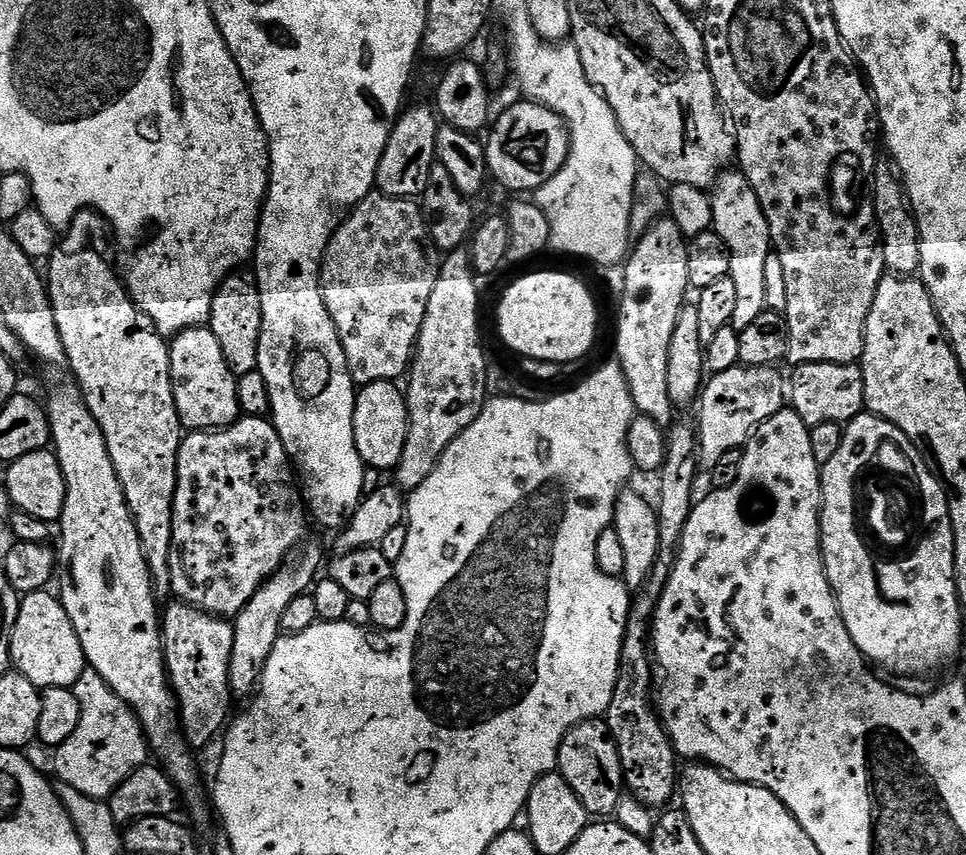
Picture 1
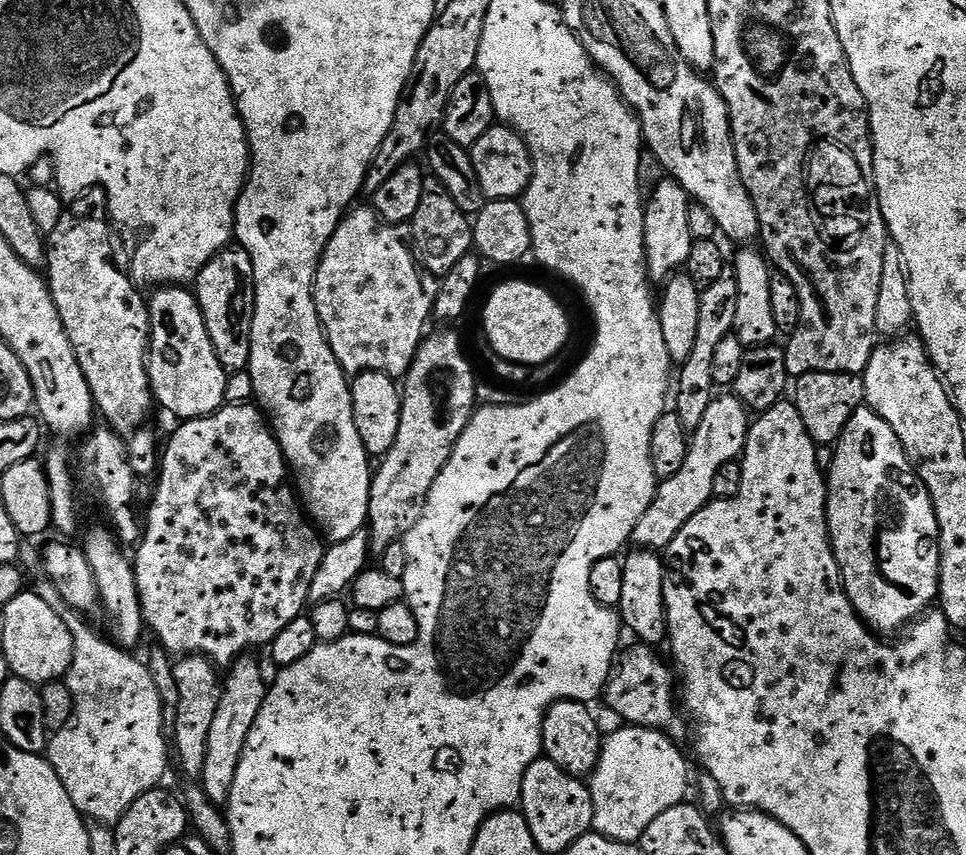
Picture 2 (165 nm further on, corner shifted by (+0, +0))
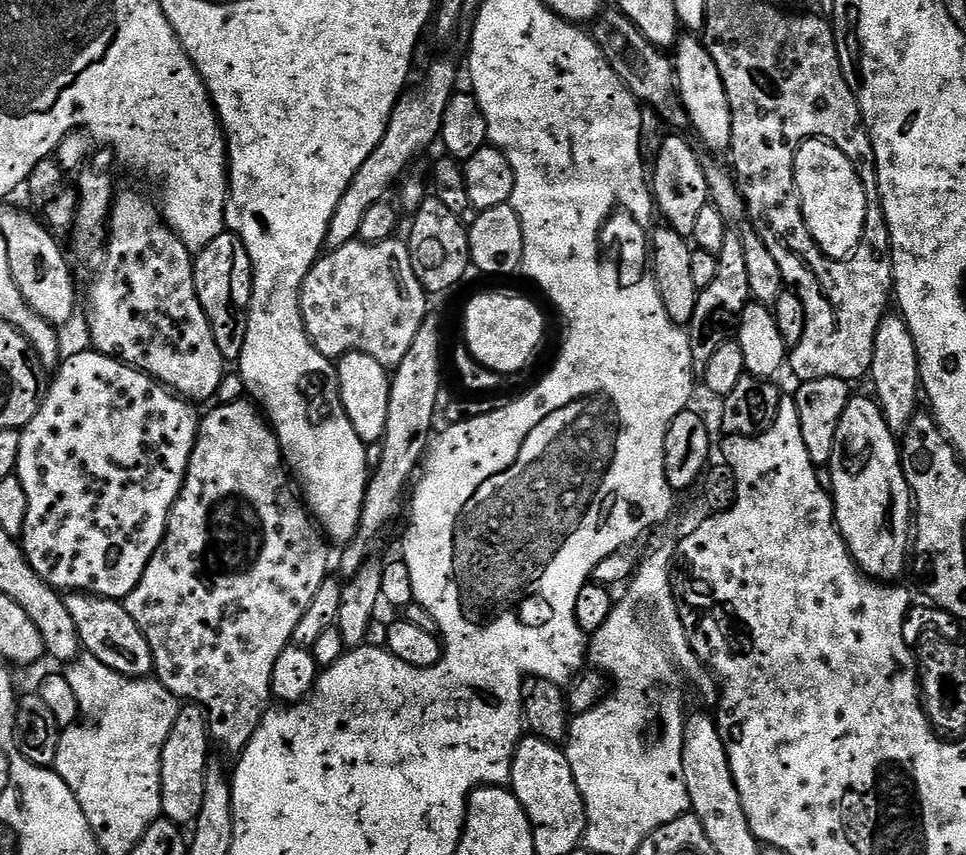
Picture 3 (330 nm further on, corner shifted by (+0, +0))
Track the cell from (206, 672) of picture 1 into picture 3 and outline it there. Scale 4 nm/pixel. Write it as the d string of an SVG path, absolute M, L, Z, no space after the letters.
M185 703L180 709L178 718L174 718L174 730L170 730L166 746L162 746L160 810L163 819L181 826L192 826L195 825L198 814L202 814L202 798L206 795L206 774L210 759L208 744L210 745L208 717L204 709L198 704Z

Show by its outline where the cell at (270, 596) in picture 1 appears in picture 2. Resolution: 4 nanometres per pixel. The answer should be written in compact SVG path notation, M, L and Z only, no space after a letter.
M252 654L239 656L227 669L228 677L223 677L218 714L214 714L210 739L206 742L206 766L202 766L202 774L198 778L206 798L221 806L227 805L230 790L234 790L234 778L238 775L238 762L242 762L242 750L246 750L246 738L250 738L250 730L254 730L254 722L258 722L262 702L270 687L254 657Z

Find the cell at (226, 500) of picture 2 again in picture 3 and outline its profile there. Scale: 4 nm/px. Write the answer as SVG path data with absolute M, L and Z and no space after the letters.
M247 399L233 404L217 403L215 407L208 417L205 415L200 421L184 485L168 516L168 533L164 535L164 541L158 546L154 558L150 558L142 574L142 582L134 586L134 590L122 603L126 614L134 618L134 626L142 630L150 646L155 679L159 680L162 686L166 686L166 690L174 693L177 700L200 705L208 717L209 737L215 743L217 740L226 751L239 754L250 742L254 730L258 730L265 712L270 707L270 701L273 699L270 674L274 674L274 662L278 662L278 654L282 654L282 650L286 650L292 643L294 626L302 622L302 614L306 614L310 602L314 602L318 586L322 586L322 582L329 579L329 545L303 499L297 495L294 488L292 493L292 488L288 485L290 476L286 471L284 456L280 452L280 443L276 433L272 431L272 425L262 415L261 409Z

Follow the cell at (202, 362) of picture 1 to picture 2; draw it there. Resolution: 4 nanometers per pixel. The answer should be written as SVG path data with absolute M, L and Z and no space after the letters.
M160 286L155 289L156 292L147 301L148 317L152 323L152 338L150 347L148 349L148 381L152 384L152 395L155 403L160 404L172 416L177 416L177 421L183 422L185 420L197 420L203 416L212 416L215 412L219 412L221 408L225 407L224 395L226 394L226 382L228 381L229 373L224 371L222 362L218 362L218 354L214 354L214 342L210 342L210 334L206 330L206 322L202 318L202 310L200 304L196 300L195 295L187 287L184 286Z

